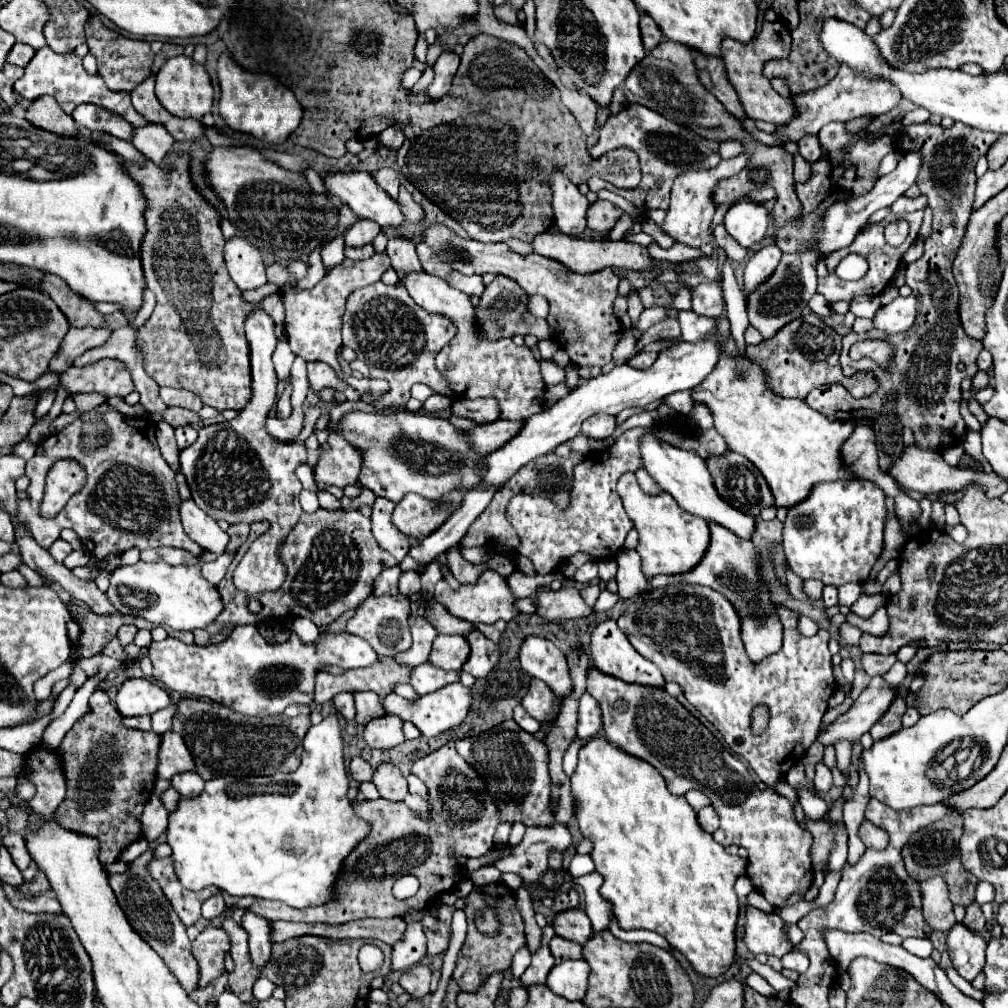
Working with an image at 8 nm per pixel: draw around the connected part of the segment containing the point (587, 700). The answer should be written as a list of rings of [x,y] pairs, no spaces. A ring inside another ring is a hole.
[[[586,692],[578,702],[578,738],[586,740],[594,736],[602,726],[602,716],[598,702]]]

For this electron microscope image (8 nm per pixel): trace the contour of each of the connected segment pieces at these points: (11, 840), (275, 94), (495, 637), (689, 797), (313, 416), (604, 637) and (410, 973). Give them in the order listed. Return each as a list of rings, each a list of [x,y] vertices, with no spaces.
[[[10,832],[6,838],[4,838],[4,846],[8,848],[14,864],[20,868],[20,870],[26,870],[32,862],[30,854],[28,854],[28,848],[24,846],[24,840],[16,834],[16,832]]]
[[[228,54],[220,56],[216,72],[220,84],[218,110],[230,130],[250,134],[268,144],[282,144],[298,128],[302,118],[302,106],[298,104],[292,90],[280,86],[274,78],[266,74],[252,74],[248,70],[242,70],[232,62]]]
[[[496,622],[496,624],[492,624],[492,626],[486,626],[486,624],[478,624],[476,626],[476,630],[480,630],[486,638],[490,638],[492,642],[498,642],[500,638],[502,638],[502,632],[506,630],[506,622]]]
[[[690,790],[690,792],[686,792],[686,794],[684,794],[684,798],[686,798],[686,802],[694,808],[694,812],[698,812],[700,808],[704,808],[704,806],[708,806],[708,804],[710,804],[708,796],[706,796],[706,794],[702,794],[700,790]]]
[[[318,406],[309,407],[304,411],[304,427],[296,442],[304,442],[313,432],[318,418],[321,416],[321,410]]]
[[[606,620],[600,622],[594,632],[592,632],[592,658],[594,658],[594,666],[614,678],[620,678],[628,684],[642,684],[642,686],[652,686],[652,688],[664,688],[664,676],[658,670],[656,664],[652,664],[650,660],[638,656],[638,652],[634,652],[634,646],[626,640],[626,634],[618,628],[618,624],[614,620]]]
[[[412,966],[400,976],[400,986],[412,996],[412,998],[424,998],[430,992],[430,974],[432,970],[428,966]]]

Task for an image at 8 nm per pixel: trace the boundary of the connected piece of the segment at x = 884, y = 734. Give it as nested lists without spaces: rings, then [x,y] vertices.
[[[898,696],[892,706],[888,708],[888,712],[870,728],[870,736],[874,742],[878,742],[880,738],[888,738],[894,732],[898,732],[902,728],[902,714],[906,710],[906,702],[902,696]]]

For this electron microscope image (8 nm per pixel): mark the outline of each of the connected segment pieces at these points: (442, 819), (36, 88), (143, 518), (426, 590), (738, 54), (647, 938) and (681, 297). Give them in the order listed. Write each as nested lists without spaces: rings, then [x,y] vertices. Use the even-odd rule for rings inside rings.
[[[454,742],[444,744],[436,752],[416,760],[412,764],[412,774],[416,774],[430,792],[430,820],[422,820],[416,812],[410,812],[410,808],[404,802],[392,804],[388,800],[366,800],[364,804],[354,804],[354,810],[358,816],[362,816],[366,822],[372,824],[370,834],[366,840],[362,840],[354,852],[346,858],[344,868],[340,872],[338,884],[336,884],[336,900],[324,904],[324,906],[310,906],[304,910],[294,910],[282,902],[270,902],[270,900],[256,900],[250,910],[262,918],[268,920],[288,920],[288,922],[324,922],[324,924],[346,924],[352,920],[362,918],[402,918],[410,910],[428,910],[444,892],[456,890],[456,886],[466,880],[466,874],[458,862],[458,858],[480,858],[494,846],[494,832],[498,824],[502,822],[498,818],[498,806],[494,804],[494,798],[490,796],[490,790],[486,784],[482,784],[482,778],[478,778],[478,772],[458,756]],[[412,874],[420,880],[420,890],[416,896],[408,900],[396,900],[392,896],[392,884],[398,876]]]
[[[48,46],[40,48],[34,58],[30,60],[30,64],[26,66],[24,70],[24,76],[14,84],[14,90],[24,96],[26,100],[34,102],[42,96],[52,96],[56,98],[56,102],[60,104],[60,108],[66,112],[66,114],[72,114],[72,110],[78,106],[78,104],[96,104],[96,106],[102,106],[110,112],[116,112],[120,114],[126,122],[134,124],[136,128],[138,126],[146,126],[146,120],[134,110],[132,102],[130,102],[130,96],[126,92],[110,92],[104,84],[104,80],[98,76],[98,74],[88,74],[84,68],[82,68],[82,58],[76,56],[74,52],[68,52],[68,54],[56,54],[54,50],[50,50]]]
[[[120,412],[86,414],[86,420],[106,422],[112,428],[108,448],[98,448],[90,454],[84,454],[80,450],[80,434],[84,422],[84,416],[80,416],[64,432],[54,436],[54,440],[52,436],[42,440],[36,448],[34,458],[26,462],[26,476],[32,480],[28,488],[30,500],[18,502],[18,518],[28,524],[34,540],[42,548],[50,548],[64,528],[72,528],[78,534],[82,546],[98,560],[104,560],[110,554],[122,554],[130,548],[146,550],[160,546],[182,548],[194,556],[200,556],[202,548],[188,538],[180,524],[178,504],[182,504],[182,498],[174,480],[176,472],[166,464],[158,450],[156,424],[148,418],[128,418]],[[62,458],[78,460],[78,464],[84,466],[84,490],[80,490],[76,498],[70,498],[64,510],[56,514],[54,520],[46,520],[40,514],[46,474],[54,466],[54,462]]]
[[[432,562],[424,572],[422,572],[422,594],[424,598],[432,598],[432,590],[434,590],[434,584],[442,580],[442,570],[438,568],[436,562]]]
[[[782,20],[764,22],[762,32],[748,44],[738,44],[736,40],[730,40],[730,38],[726,38],[722,42],[722,60],[726,64],[728,80],[734,84],[734,88],[740,96],[740,102],[750,118],[766,120],[766,122],[772,122],[776,126],[786,126],[794,118],[794,114],[796,114],[794,98],[780,96],[772,88],[770,80],[762,74],[762,68],[768,60],[780,60],[780,58],[790,54],[790,44],[792,44],[790,30],[786,28],[786,24]]]
[[[614,920],[614,924],[612,926],[608,926],[610,928],[610,932],[616,936],[616,938],[620,938],[620,940],[624,940],[624,942],[650,942],[650,944],[654,944],[654,946],[658,946],[658,948],[664,948],[664,950],[670,950],[670,944],[662,938],[662,936],[658,936],[658,934],[654,934],[654,932],[650,932],[650,930],[622,930],[620,926],[618,926],[618,922]]]
[[[678,290],[672,294],[672,308],[682,312],[682,310],[690,310],[690,300],[692,300],[692,294],[690,290]]]

